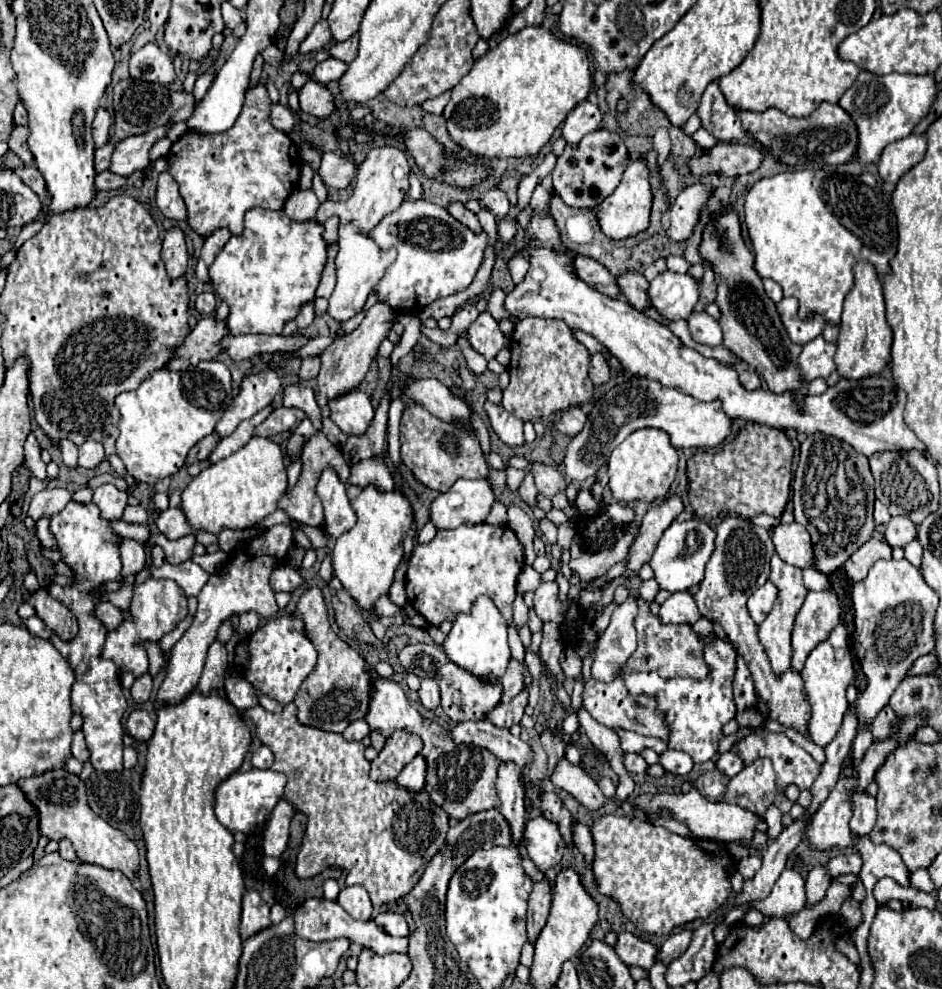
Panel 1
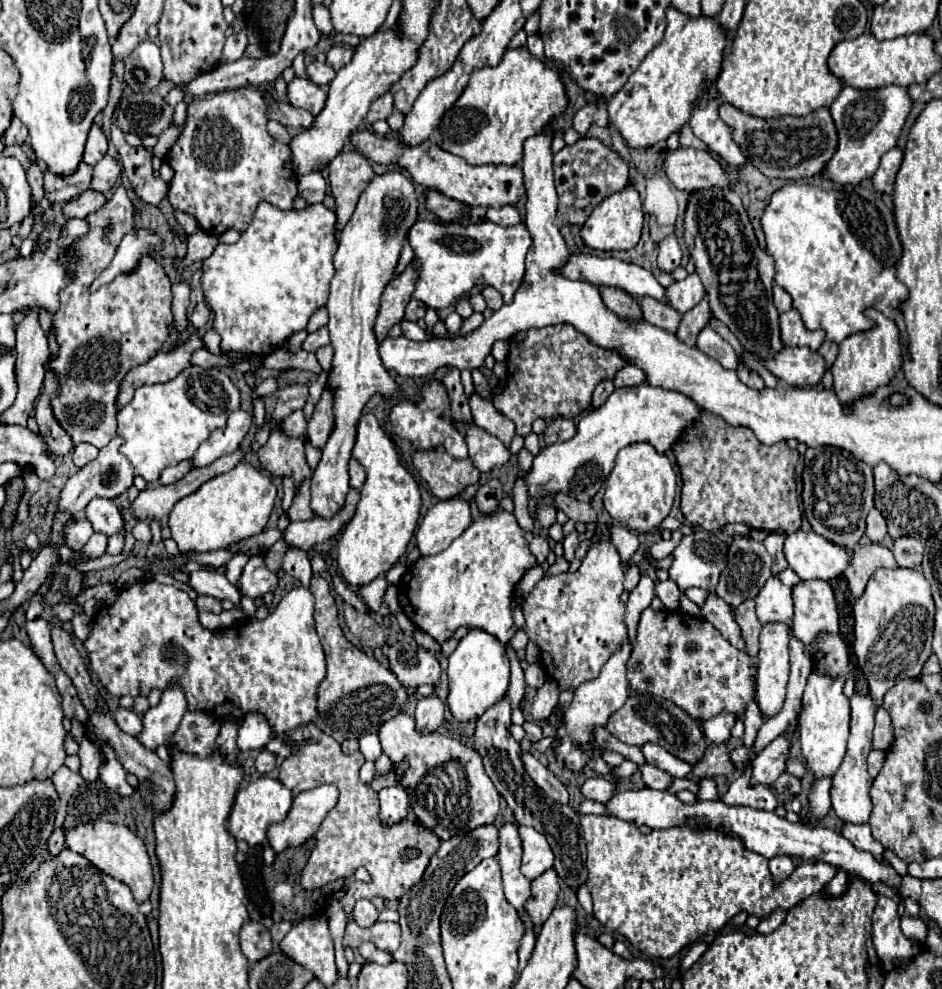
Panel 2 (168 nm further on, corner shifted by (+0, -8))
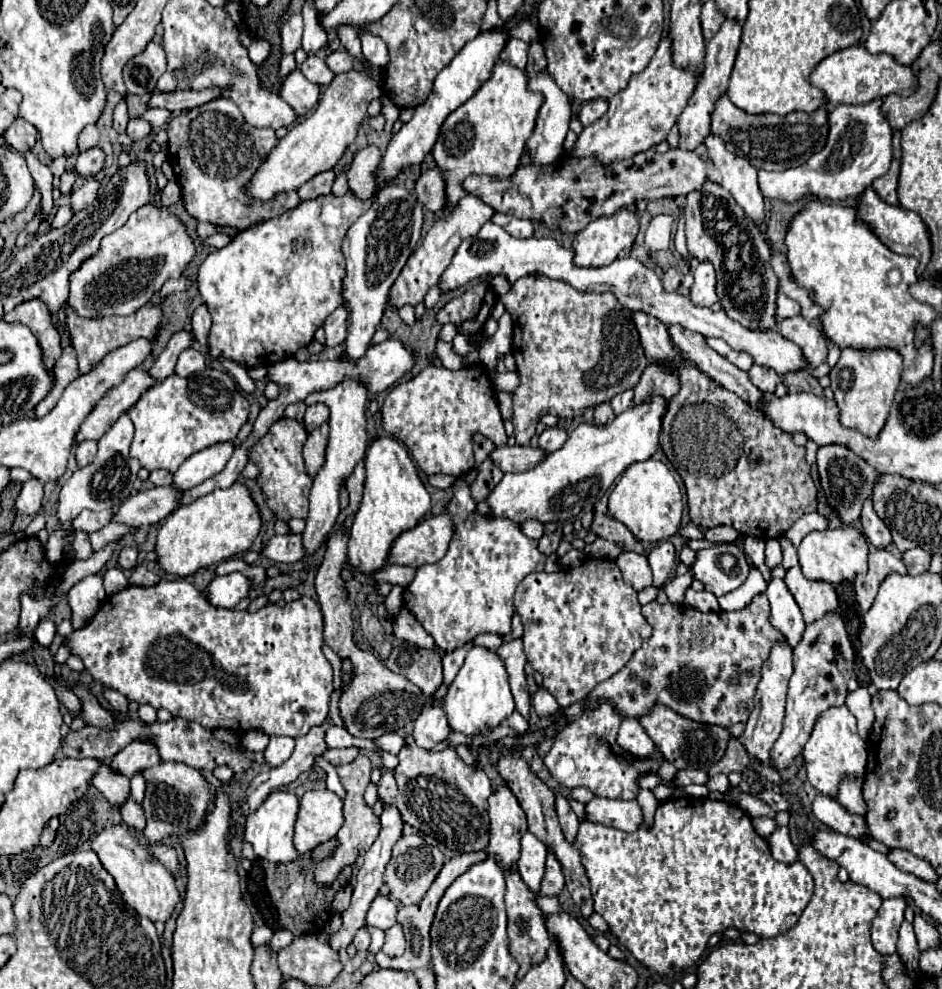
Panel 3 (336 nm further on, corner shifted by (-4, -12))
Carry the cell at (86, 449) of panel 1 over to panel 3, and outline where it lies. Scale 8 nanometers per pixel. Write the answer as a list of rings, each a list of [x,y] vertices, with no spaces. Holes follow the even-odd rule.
[[[81,441],[77,445],[77,465],[85,467],[95,459],[97,453],[97,443],[95,441]]]

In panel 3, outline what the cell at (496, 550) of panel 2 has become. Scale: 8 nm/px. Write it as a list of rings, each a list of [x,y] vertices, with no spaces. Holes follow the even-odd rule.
[[[457,479],[455,495],[447,507],[453,517],[453,539],[439,563],[421,565],[415,579],[405,587],[403,603],[433,637],[441,651],[463,647],[479,633],[511,633],[513,595],[517,585],[533,571],[543,571],[545,555],[537,551],[537,541],[525,537],[513,521],[505,517],[477,515],[475,499],[465,479]]]

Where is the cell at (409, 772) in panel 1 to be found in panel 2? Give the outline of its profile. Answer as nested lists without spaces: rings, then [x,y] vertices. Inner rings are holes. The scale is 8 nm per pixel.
[[[399,785],[395,787],[385,787],[379,791],[379,801],[381,801],[381,809],[379,809],[379,817],[383,825],[395,825],[403,819],[407,819],[407,791],[399,789]]]

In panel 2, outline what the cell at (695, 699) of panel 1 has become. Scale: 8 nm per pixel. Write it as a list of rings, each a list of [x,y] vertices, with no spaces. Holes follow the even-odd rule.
[[[719,713],[711,721],[703,721],[701,729],[703,729],[703,735],[707,737],[707,741],[711,745],[717,745],[717,743],[723,743],[731,737],[729,729],[733,727],[733,723],[735,723],[735,717],[731,717],[729,713]]]

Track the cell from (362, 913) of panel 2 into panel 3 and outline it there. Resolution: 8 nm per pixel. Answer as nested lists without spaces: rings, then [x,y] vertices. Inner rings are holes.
[[[375,897],[375,901],[371,903],[369,911],[367,911],[367,919],[365,923],[377,929],[389,929],[391,925],[395,925],[395,915],[397,915],[397,905],[389,899],[389,897]]]

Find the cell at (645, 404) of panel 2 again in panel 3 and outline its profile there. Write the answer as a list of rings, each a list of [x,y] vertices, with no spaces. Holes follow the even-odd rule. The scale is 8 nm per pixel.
[[[651,397],[649,401],[643,401],[639,405],[633,405],[625,409],[623,413],[615,415],[615,419],[607,425],[593,425],[593,423],[581,423],[567,439],[567,443],[553,453],[547,453],[539,465],[533,469],[521,471],[521,473],[507,473],[501,483],[495,487],[495,491],[487,497],[491,505],[493,517],[507,517],[513,523],[521,523],[525,519],[537,519],[541,523],[547,521],[569,521],[577,517],[583,511],[591,511],[595,503],[605,495],[605,491],[611,487],[611,483],[635,461],[647,461],[653,457],[653,453],[659,449],[659,435],[663,431],[663,413],[667,411],[665,397]]]

